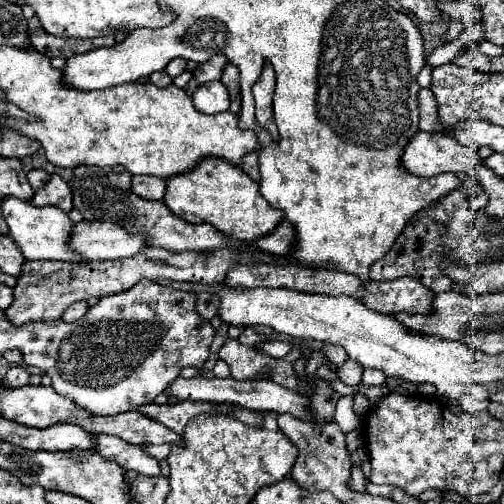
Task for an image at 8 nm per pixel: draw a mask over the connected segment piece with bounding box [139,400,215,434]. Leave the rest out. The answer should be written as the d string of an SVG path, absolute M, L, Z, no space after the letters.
M179 400L175 404L153 404L151 402L147 406L139 406L139 412L155 422L161 422L165 428L181 434L191 416L211 412L213 408L215 408L215 404L211 404L211 402L207 404L207 402Z

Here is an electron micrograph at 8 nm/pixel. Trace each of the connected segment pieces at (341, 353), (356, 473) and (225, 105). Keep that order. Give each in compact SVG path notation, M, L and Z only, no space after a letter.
M324 343L322 351L327 356L327 358L329 358L329 360L338 367L343 365L348 359L348 355L346 354L345 350L341 348L341 346Z
M353 466L353 470L351 470L351 488L357 490L357 492L365 492L365 484L367 484L367 480L365 480L361 468Z
M217 80L203 84L193 94L193 104L203 114L219 114L229 110L229 94L227 88Z

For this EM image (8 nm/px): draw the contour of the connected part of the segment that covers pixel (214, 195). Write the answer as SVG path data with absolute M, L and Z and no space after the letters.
M211 156L199 160L195 168L169 178L163 202L175 216L181 216L191 224L213 224L217 230L243 242L253 242L255 238L269 234L283 220L283 214L271 208L271 204L259 194L259 184L255 180L251 180L239 166Z

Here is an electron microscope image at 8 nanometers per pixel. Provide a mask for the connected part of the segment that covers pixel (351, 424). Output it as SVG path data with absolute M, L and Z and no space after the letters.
M341 396L337 402L337 410L335 410L335 422L339 424L339 428L347 434L355 428L359 428L361 418L357 416L357 412L353 410L353 396Z

